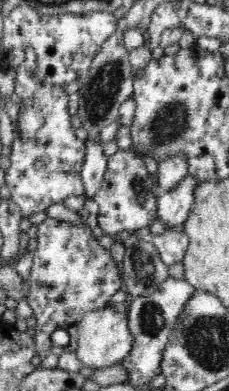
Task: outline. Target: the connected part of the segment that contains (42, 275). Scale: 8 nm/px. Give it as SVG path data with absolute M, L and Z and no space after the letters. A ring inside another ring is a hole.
M46 218L37 227L38 244L27 279L27 303L36 318L33 338L41 359L40 367L54 369L58 368L60 355L75 352L77 349L77 323L88 312L108 307L112 295L124 288L124 285L110 250L100 244L89 226L74 226L54 218ZM56 329L68 331L70 340L66 346L55 347L52 344L50 335Z

